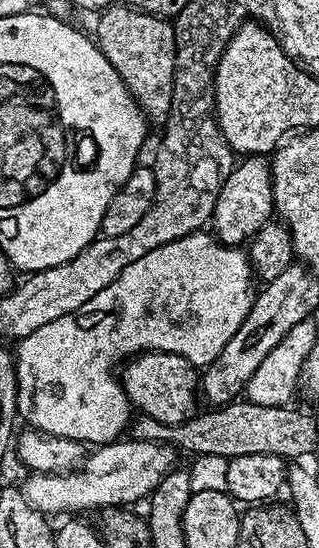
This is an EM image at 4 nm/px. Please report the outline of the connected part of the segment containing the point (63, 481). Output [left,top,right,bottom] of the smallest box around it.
[20,438,177,517]

